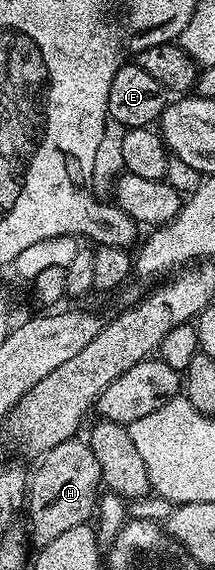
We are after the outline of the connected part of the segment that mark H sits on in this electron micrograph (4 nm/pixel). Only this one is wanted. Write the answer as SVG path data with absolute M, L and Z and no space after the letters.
M76 437L49 449L36 462L39 464L36 465L35 472L30 472L25 496L26 530L29 532L30 542L35 542L36 548L49 545L49 541L65 533L65 529L86 523L96 514L103 474L101 465L97 465L97 457L93 457L90 442L83 440L82 443L81 440L82 438Z

